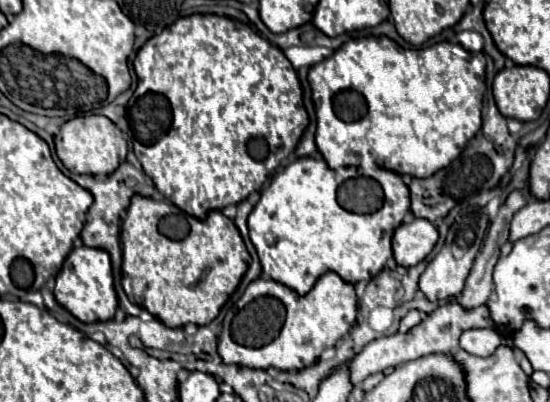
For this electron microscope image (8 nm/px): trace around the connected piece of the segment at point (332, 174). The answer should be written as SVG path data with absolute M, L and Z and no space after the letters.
M308 156L288 164L278 176L272 178L270 186L262 192L258 204L248 216L250 240L258 252L264 274L268 274L272 280L292 288L302 296L310 292L314 282L326 272L336 272L344 282L356 284L360 280L370 280L384 268L386 260L392 256L390 246L392 232L402 224L404 214L410 210L410 190L398 174L374 166L374 180L378 180L378 184L384 188L384 206L372 214L348 214L348 210L342 210L342 206L336 204L334 181L339 187L346 180L356 177L357 166L340 166L338 169L332 169L326 166L324 160Z

